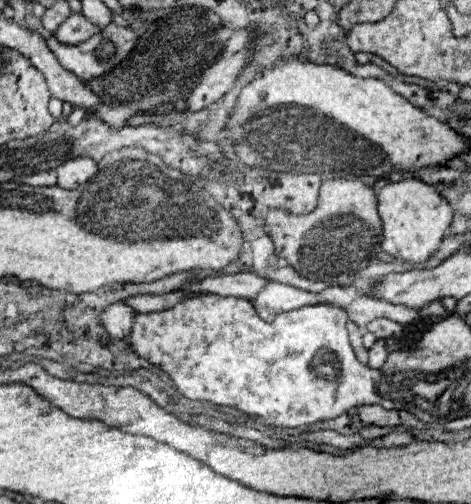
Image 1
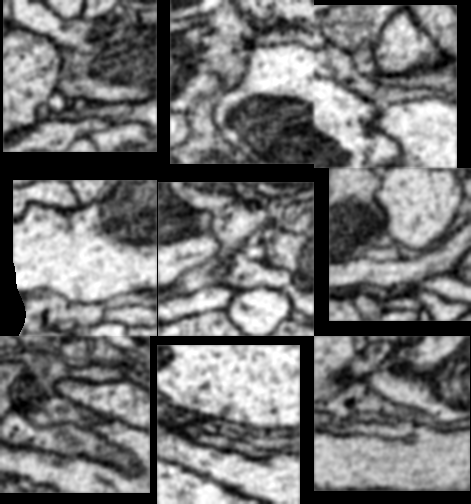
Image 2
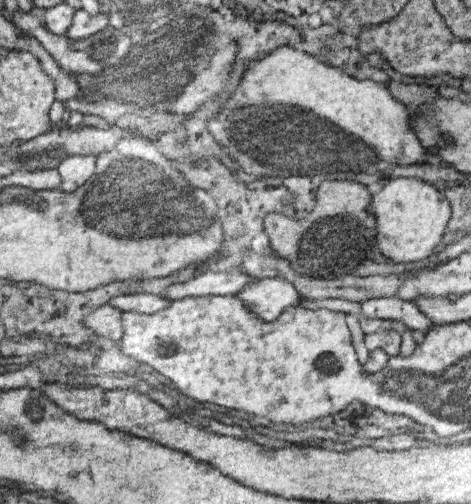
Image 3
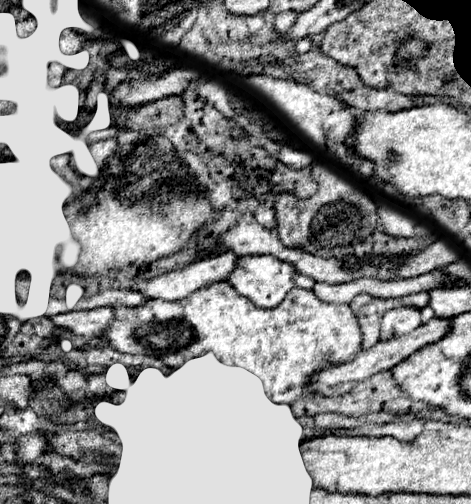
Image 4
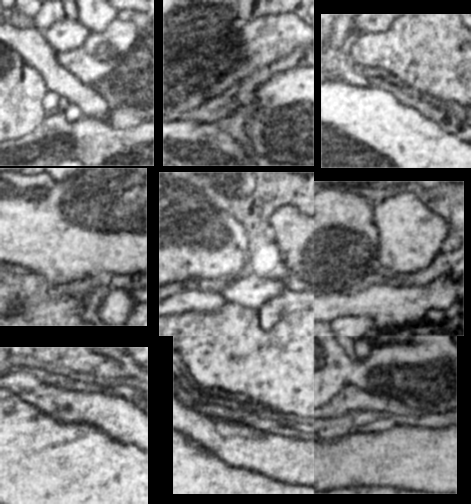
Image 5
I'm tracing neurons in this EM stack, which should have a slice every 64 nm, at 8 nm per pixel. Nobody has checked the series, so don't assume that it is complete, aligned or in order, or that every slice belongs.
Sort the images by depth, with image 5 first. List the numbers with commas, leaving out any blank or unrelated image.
5, 1, 3, 2, 4

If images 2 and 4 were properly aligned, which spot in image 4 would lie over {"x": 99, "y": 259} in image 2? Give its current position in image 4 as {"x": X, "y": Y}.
{"x": 94, "y": 238}

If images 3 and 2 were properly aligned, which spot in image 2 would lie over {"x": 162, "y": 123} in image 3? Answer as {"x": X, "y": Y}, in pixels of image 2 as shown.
{"x": 175, "y": 119}

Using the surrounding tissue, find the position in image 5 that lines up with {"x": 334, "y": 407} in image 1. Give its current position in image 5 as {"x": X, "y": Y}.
{"x": 320, "y": 396}

